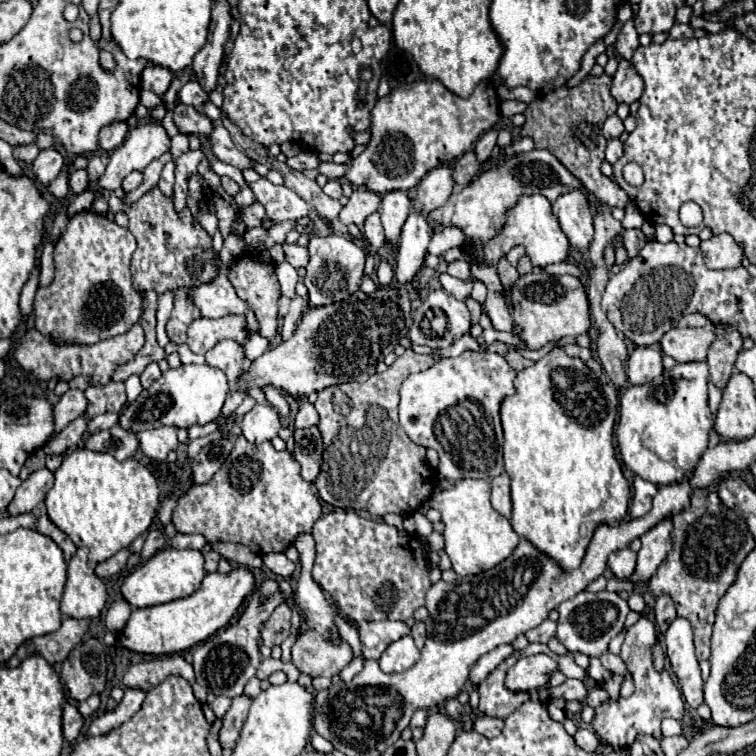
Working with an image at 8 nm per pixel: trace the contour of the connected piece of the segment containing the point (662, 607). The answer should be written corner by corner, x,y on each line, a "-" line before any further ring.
668,594
656,596
654,614
656,614
658,624
662,624
662,622
672,622
672,620
676,618
676,608
674,608
674,602
672,602
672,598
670,598

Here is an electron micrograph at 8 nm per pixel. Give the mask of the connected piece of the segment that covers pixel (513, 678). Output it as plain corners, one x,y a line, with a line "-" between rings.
546,654
522,656
512,668
508,668
504,686
510,692
536,690
548,684
552,672
556,672
556,662
550,656

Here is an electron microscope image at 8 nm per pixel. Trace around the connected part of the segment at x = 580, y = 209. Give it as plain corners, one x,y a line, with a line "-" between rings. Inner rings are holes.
570,192
568,196
560,196
552,204
552,212
562,228
562,232
568,236
570,246
574,246
578,252
586,252
592,244
592,210
588,208
588,200
582,192

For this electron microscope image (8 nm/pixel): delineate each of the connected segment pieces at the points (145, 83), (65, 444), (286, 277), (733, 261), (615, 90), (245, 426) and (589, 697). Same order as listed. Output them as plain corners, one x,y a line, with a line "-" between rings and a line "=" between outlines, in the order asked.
148,66
148,68
142,72
142,88
144,88
144,90
152,90
152,92
158,94
158,96
164,96
166,90
170,88
172,78
174,78
172,72
168,72
166,68
=
86,416
76,418
72,424
68,424
56,438
52,438
52,440
44,446
46,454
62,454
62,452
68,452
68,450
80,446
82,436
84,436
84,432
86,432
86,426
88,426
88,418
86,418
=
282,262
282,264
278,264
276,266
276,274
278,274
278,280
280,280
280,288
282,288
282,292
288,296
288,298
294,298
296,294
294,294
294,286
296,286
296,282
298,282
298,272
296,272
296,268
292,268
288,262
=
728,234
712,236
710,240
700,244
700,250
702,250
704,262
710,270
736,268
736,266
740,266
740,260
744,258
742,248
=
620,58
618,72
614,74
614,84
612,84
612,98
618,104
632,104
640,100
644,92
644,82
632,68
632,64
624,58
=
256,404
250,412
244,414
240,422
242,434
252,444
262,444
266,440
274,440
282,428
280,416
266,404
=
594,686
594,688
588,688
588,694
586,694
586,698
582,700
582,704
588,704
588,706
596,706
596,704
600,704
600,700
606,700
608,698
608,694
606,694
606,690
602,690
600,686

